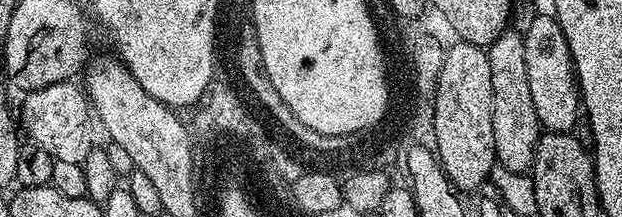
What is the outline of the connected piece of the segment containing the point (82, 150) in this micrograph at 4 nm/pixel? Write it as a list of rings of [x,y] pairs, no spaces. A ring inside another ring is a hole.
[[[61,81],[60,84],[50,84],[32,93],[25,94],[20,113],[20,125],[25,136],[44,147],[55,160],[82,165],[88,157],[88,152],[94,148],[92,141],[92,109],[85,92],[72,81]]]

